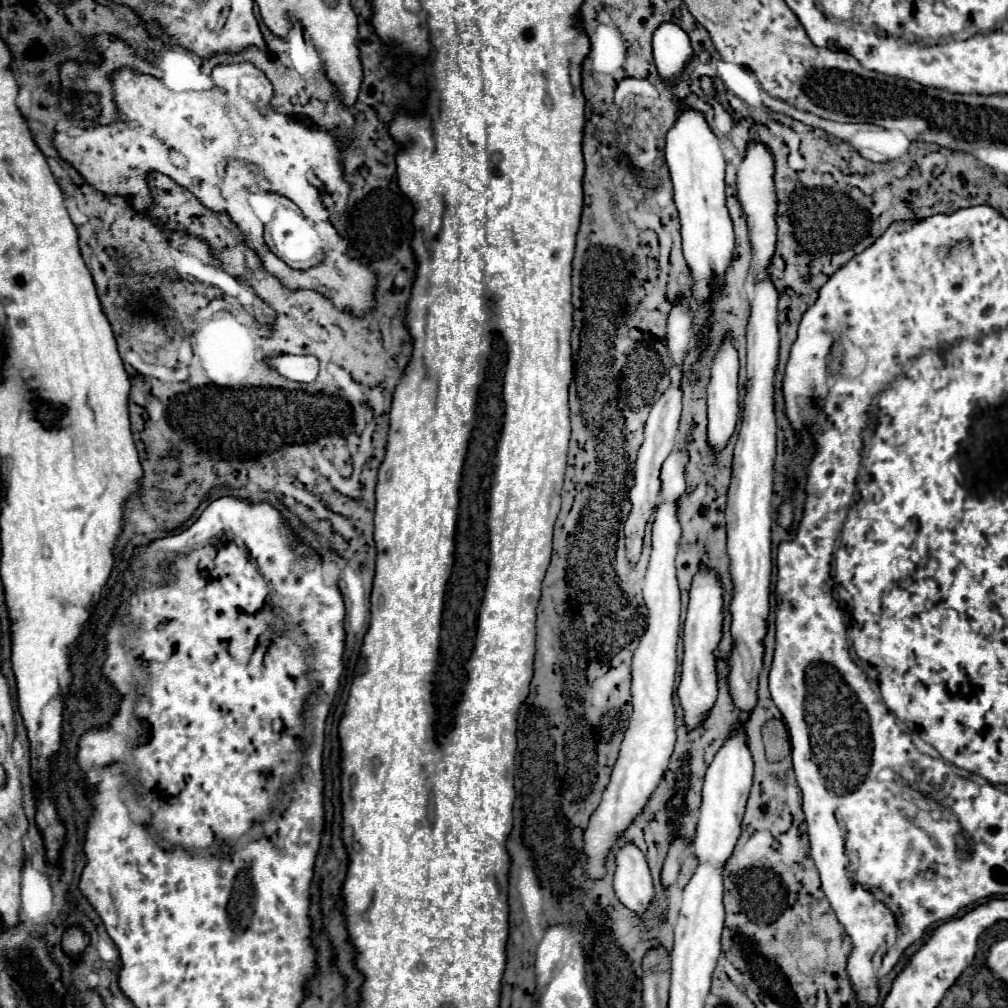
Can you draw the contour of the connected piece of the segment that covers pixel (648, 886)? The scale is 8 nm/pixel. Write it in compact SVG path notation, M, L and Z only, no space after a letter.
M624 845L616 853L614 891L622 905L636 915L644 915L654 899L654 883L648 863L636 845Z

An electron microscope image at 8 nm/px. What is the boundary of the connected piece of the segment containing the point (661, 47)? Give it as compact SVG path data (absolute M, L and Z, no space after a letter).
M662 23L652 39L654 61L660 77L674 83L684 71L684 65L692 57L692 47L688 35L674 23Z

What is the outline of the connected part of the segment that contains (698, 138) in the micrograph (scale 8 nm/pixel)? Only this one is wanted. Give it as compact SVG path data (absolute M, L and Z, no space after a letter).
M684 111L678 117L676 125L668 131L666 163L674 183L674 203L680 213L684 257L692 279L704 291L704 299L700 301L706 301L714 289L710 281L716 281L718 275L730 269L736 241L732 219L726 207L726 183L724 183L726 161L718 137L712 133L712 129L698 111Z

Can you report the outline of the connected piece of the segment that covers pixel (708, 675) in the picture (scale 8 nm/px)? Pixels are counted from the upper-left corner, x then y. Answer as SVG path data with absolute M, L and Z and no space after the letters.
M700 563L700 569L696 571L690 587L690 605L688 605L688 615L684 623L684 635L682 635L684 661L682 661L682 675L678 685L678 699L682 703L684 721L688 727L700 725L716 701L718 675L716 675L714 651L722 637L722 621L724 621L722 595L724 595L724 587L720 583L716 569L710 569L708 565Z

